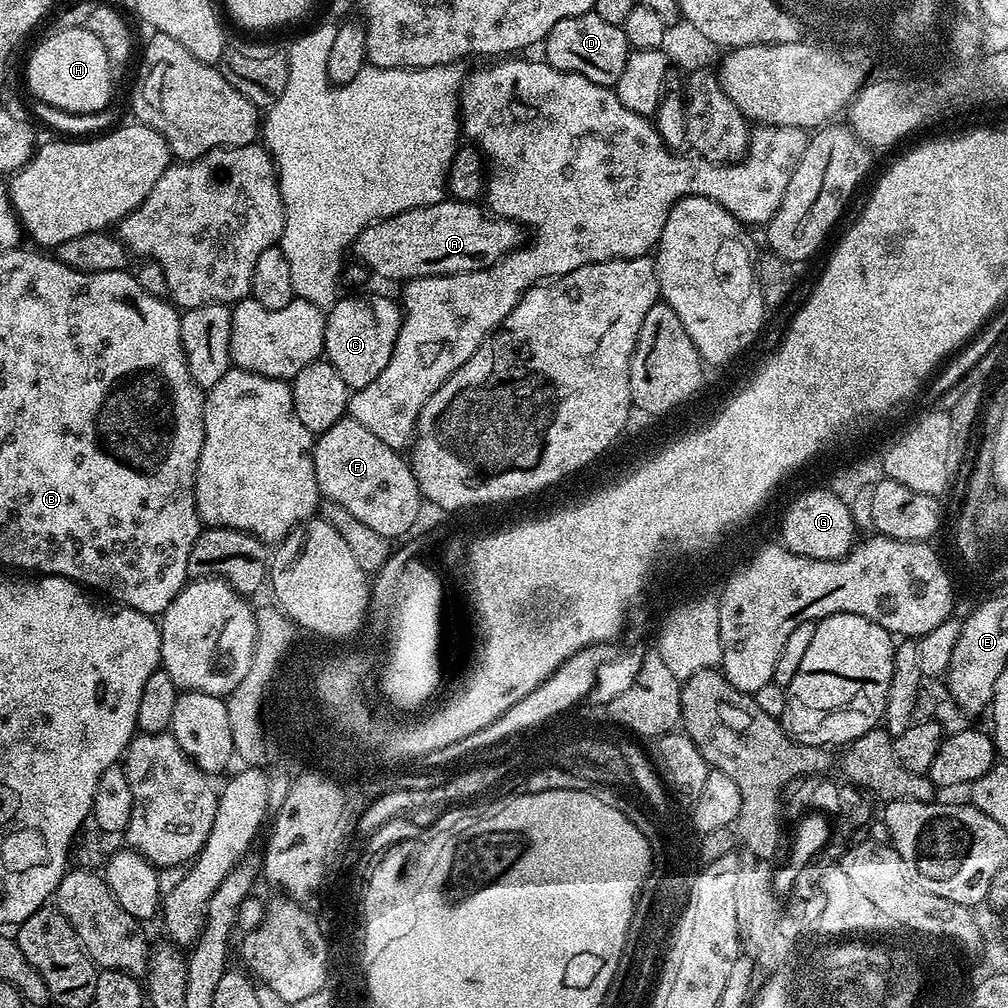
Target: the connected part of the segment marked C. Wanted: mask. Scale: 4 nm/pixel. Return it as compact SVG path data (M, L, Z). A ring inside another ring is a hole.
M348 296L337 299L334 307L326 312L326 338L324 339L324 356L328 363L342 374L342 382L350 390L370 386L382 370L386 370L386 362L390 362L390 354L394 354L394 342L398 338L400 321L402 319L402 308L388 296Z

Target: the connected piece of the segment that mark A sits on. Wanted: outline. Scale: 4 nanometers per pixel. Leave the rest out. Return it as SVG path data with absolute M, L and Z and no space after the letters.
M445 198L436 204L411 208L366 226L358 234L355 259L373 277L407 282L417 276L453 276L494 266L521 245L521 227L513 220L490 215L479 203Z

